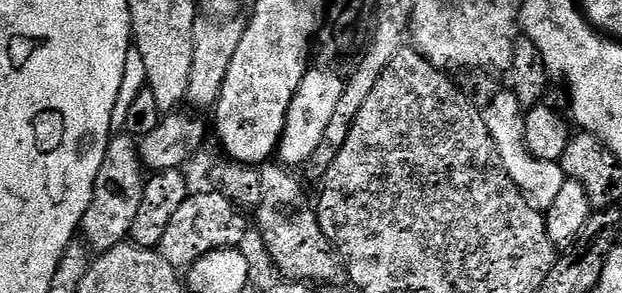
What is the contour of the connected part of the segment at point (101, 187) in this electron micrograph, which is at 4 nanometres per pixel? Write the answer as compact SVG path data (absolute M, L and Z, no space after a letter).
M127 134L113 135L108 142L102 170L98 170L92 201L86 210L82 225L82 236L85 236L83 239L93 253L110 251L112 247L129 239L134 218L138 215L138 206L142 206L145 183L146 169L140 158L137 141Z

